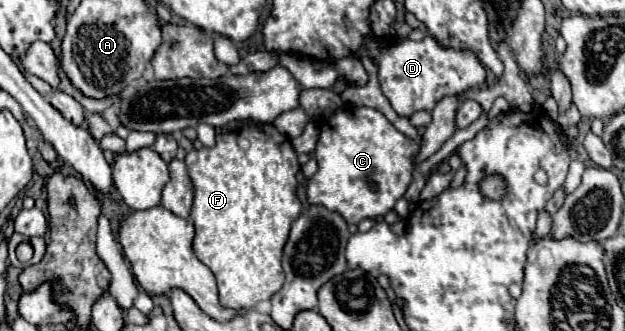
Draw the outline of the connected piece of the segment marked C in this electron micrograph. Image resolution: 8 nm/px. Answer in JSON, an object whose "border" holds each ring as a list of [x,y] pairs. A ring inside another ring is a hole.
{"border":[[[349,107],[353,111],[339,111],[321,123],[321,135],[315,149],[315,159],[319,163],[317,173],[309,179],[307,201],[317,205],[327,205],[327,209],[335,209],[343,213],[347,223],[359,225],[365,219],[377,219],[387,215],[397,199],[401,199],[413,181],[413,171],[417,167],[415,157],[419,153],[419,145],[399,133],[393,123],[377,109],[369,107]]]}

